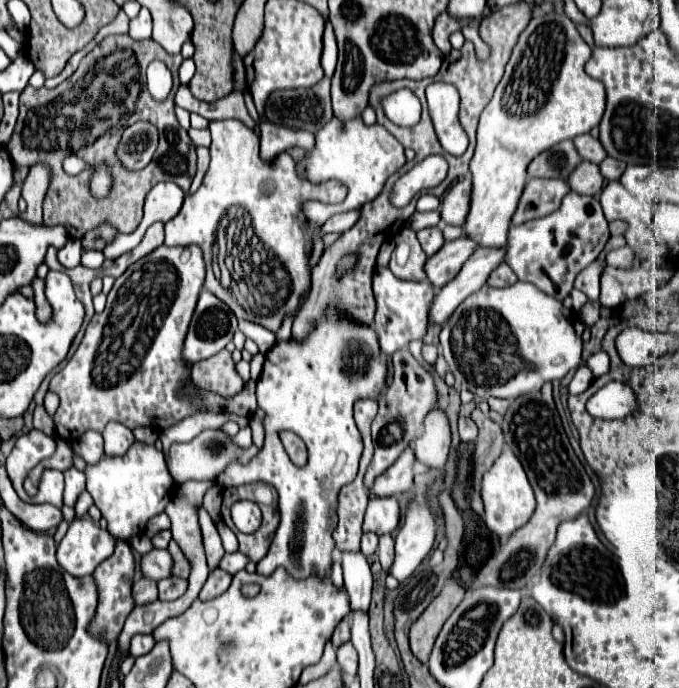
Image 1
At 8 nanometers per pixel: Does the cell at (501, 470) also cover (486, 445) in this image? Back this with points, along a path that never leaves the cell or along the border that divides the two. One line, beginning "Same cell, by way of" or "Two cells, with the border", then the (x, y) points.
Two cells, with the border (482, 517), (484, 516), (485, 509), (481, 496), (481, 482), (484, 473), (489, 471), (491, 464), (501, 455), (505, 447)

